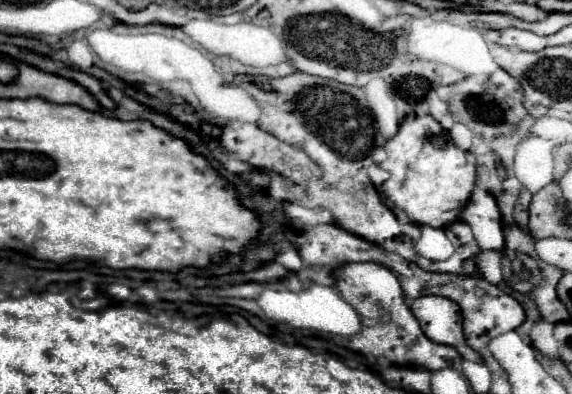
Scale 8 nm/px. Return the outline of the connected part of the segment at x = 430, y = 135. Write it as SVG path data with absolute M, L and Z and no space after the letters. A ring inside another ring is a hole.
M408 115L402 119L398 133L386 141L384 151L388 159L380 163L380 167L390 173L388 181L382 185L388 201L402 209L412 221L430 227L454 223L460 209L468 203L476 181L476 165L468 153L458 149L450 139L440 145L442 139L446 139L446 133L436 119L430 115Z

